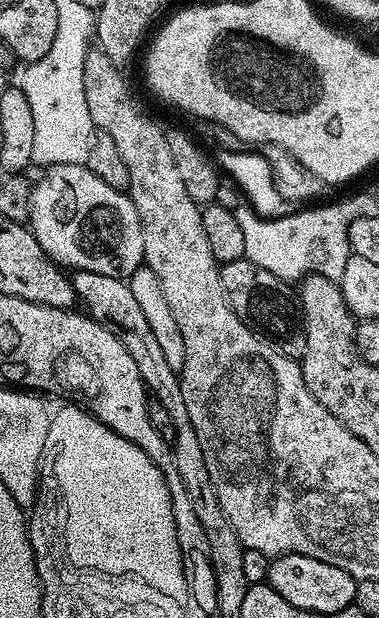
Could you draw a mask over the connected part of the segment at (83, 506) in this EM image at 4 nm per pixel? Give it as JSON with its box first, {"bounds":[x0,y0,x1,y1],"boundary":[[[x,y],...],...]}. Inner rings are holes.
{"bounds":[42,401,185,596],"boundary":[[[64,401],[58,406],[58,414],[52,416],[50,424],[44,424],[42,420],[42,446],[46,446],[44,450],[44,464],[42,470],[46,474],[46,484],[48,488],[52,488],[54,496],[56,496],[56,518],[58,518],[58,526],[54,530],[54,542],[62,542],[62,548],[56,548],[56,552],[60,552],[68,562],[72,564],[82,564],[82,566],[100,566],[100,570],[108,570],[108,572],[116,572],[116,570],[124,570],[130,572],[128,574],[120,574],[120,576],[133,576],[138,583],[142,583],[146,588],[154,588],[163,594],[170,594],[173,596],[180,596],[185,593],[184,589],[184,573],[181,570],[180,564],[180,549],[176,543],[176,531],[178,524],[172,520],[172,505],[173,501],[170,499],[170,492],[166,485],[164,476],[160,476],[159,470],[155,464],[148,460],[149,455],[141,450],[139,446],[128,442],[124,438],[119,438],[112,430],[108,430],[101,422],[96,421],[87,409],[81,408],[75,402]]]}

